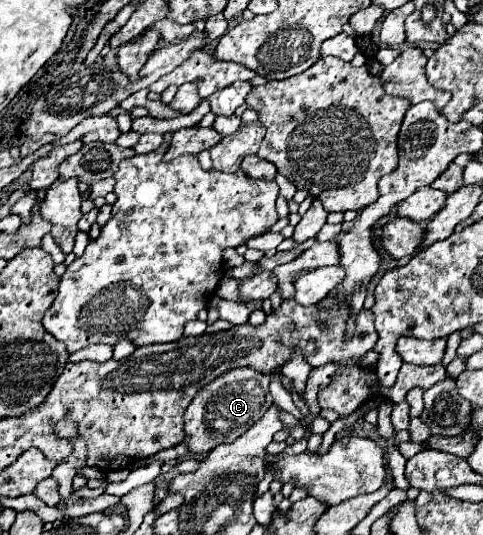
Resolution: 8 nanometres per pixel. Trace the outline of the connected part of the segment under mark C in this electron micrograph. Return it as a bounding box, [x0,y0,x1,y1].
[185,367,271,455]

